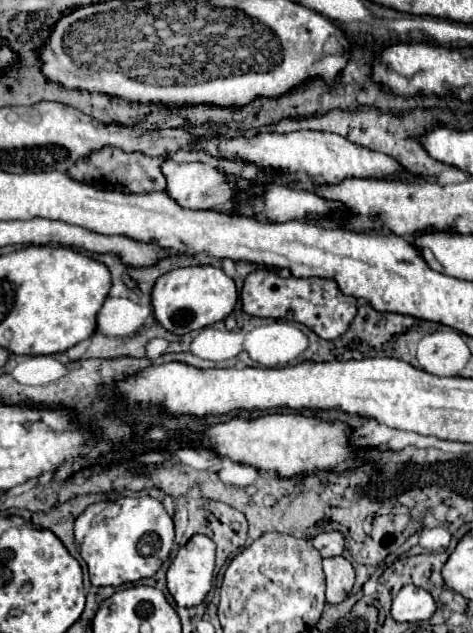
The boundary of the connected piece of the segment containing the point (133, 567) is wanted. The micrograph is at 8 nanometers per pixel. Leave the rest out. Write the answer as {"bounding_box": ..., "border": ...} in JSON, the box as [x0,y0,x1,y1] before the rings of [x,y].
{"bounding_box":[75,497,175,587],"border":[[[123,497],[119,505],[119,515],[111,519],[101,513],[101,505],[93,505],[75,521],[75,543],[89,567],[89,579],[95,587],[119,587],[143,577],[153,577],[169,557],[175,541],[173,521],[157,499]]]}

